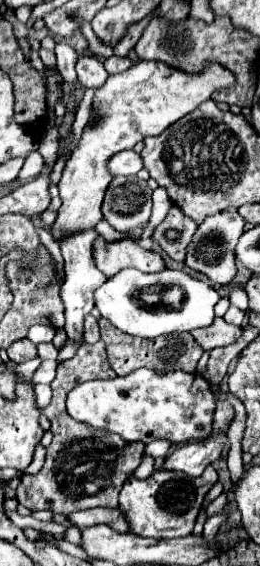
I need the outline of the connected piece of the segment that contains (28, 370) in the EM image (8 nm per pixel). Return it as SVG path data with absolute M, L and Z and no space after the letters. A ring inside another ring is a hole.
M39 357L25 361L18 366L16 373L20 373L20 377L24 377L24 379L26 379L26 383L30 383L30 385L34 387L34 381L32 381L32 377L34 377L34 372L41 365L41 363L42 359Z

